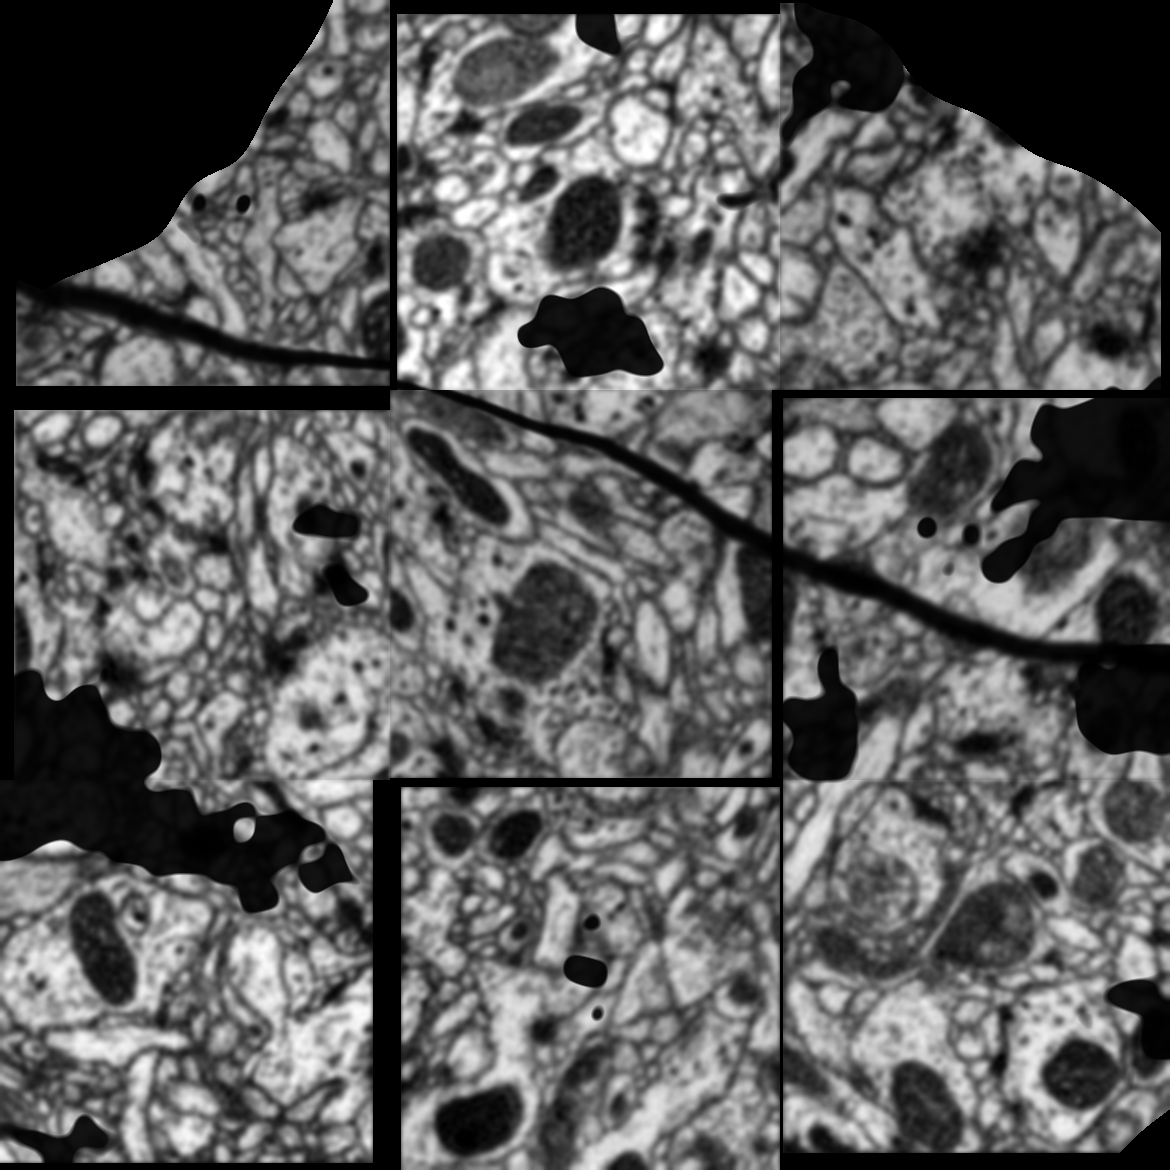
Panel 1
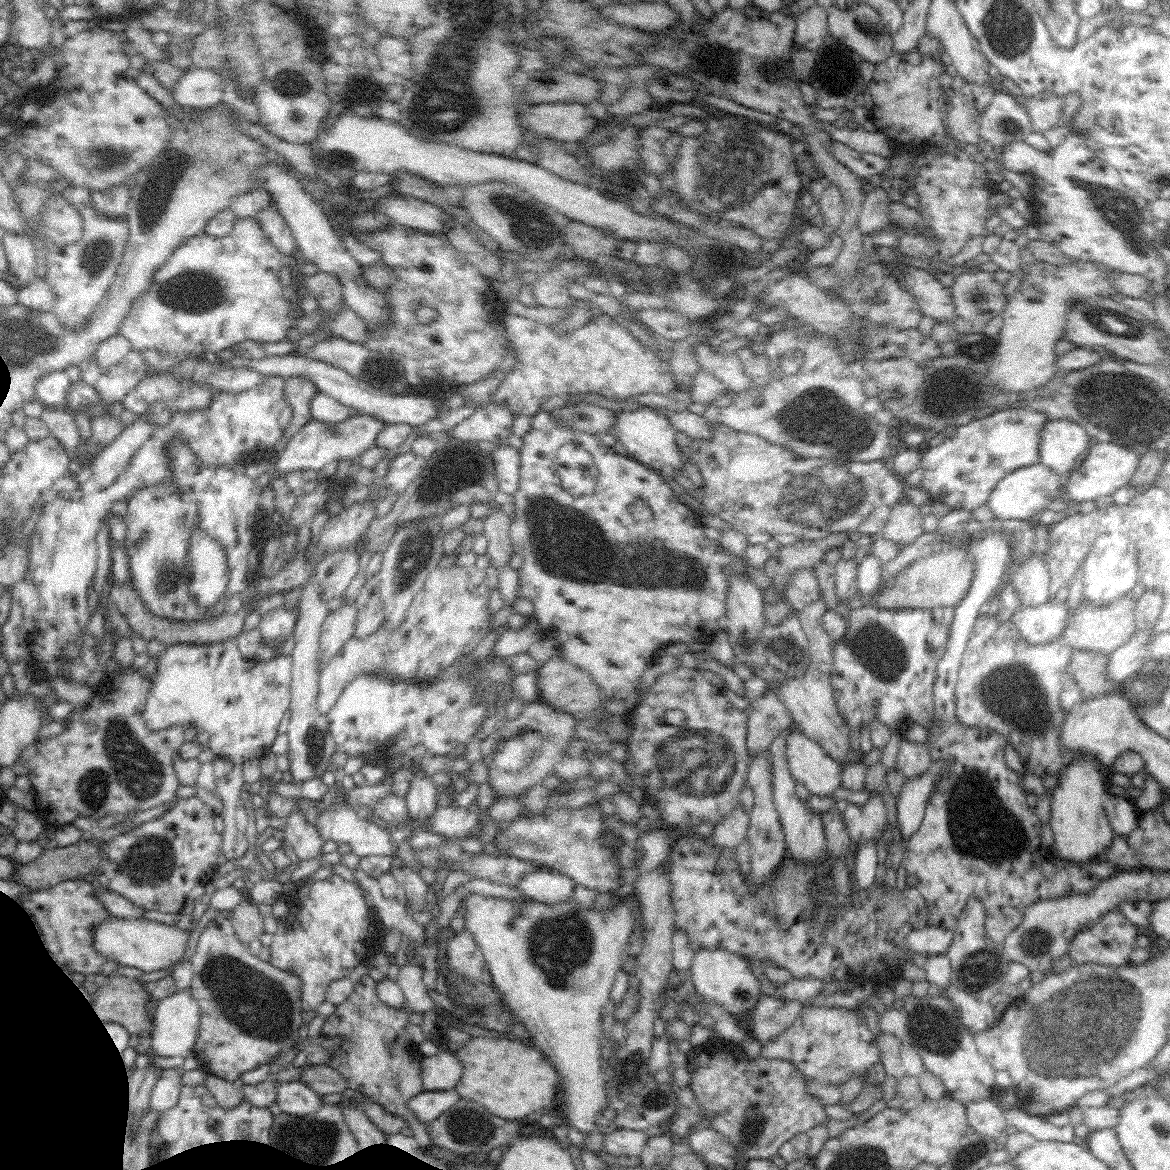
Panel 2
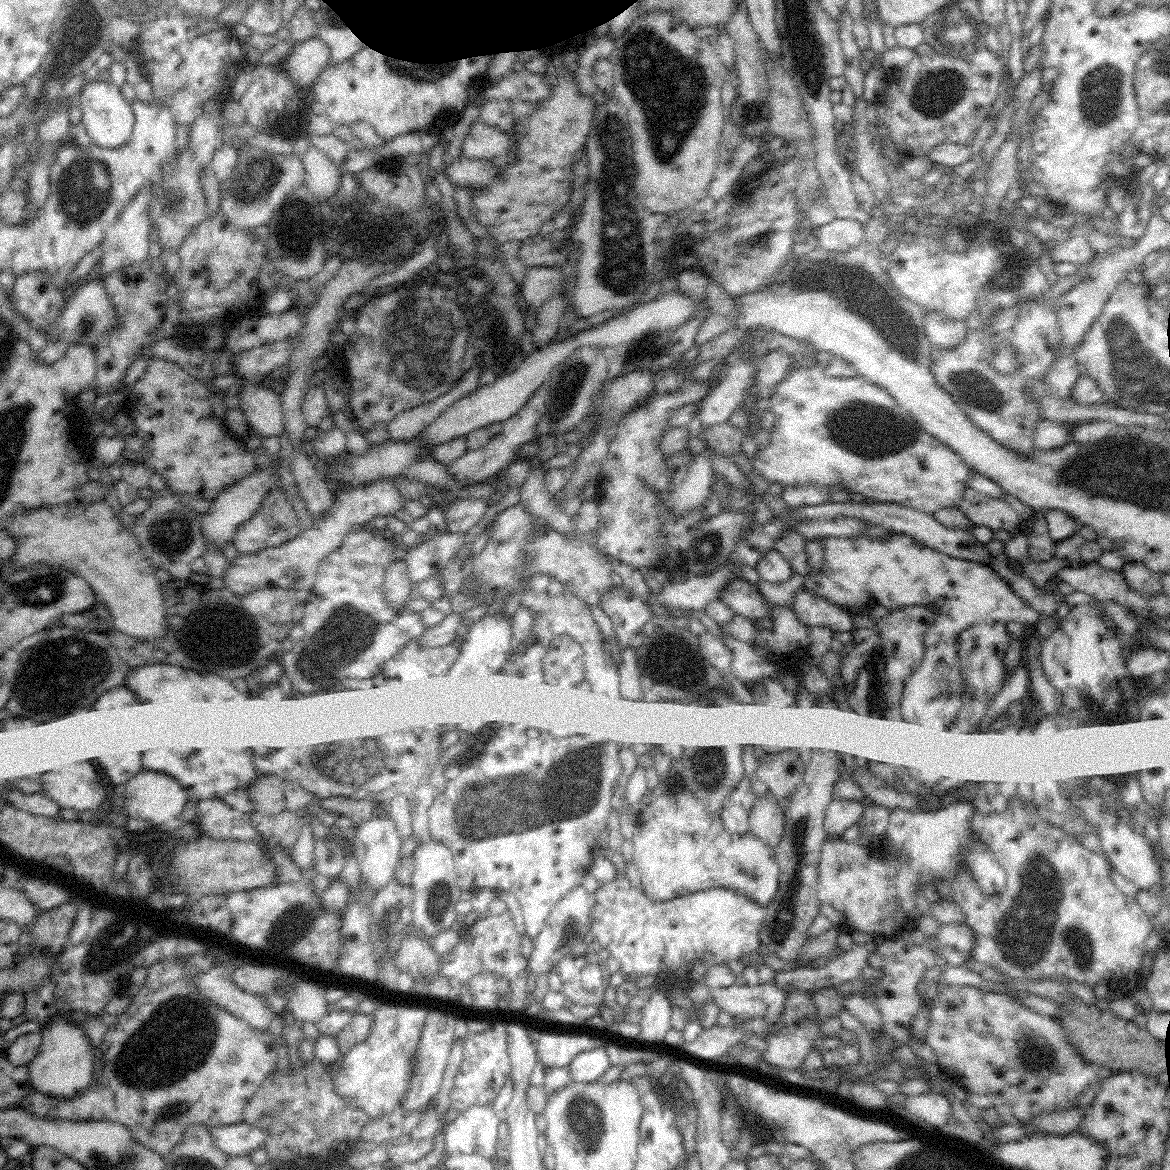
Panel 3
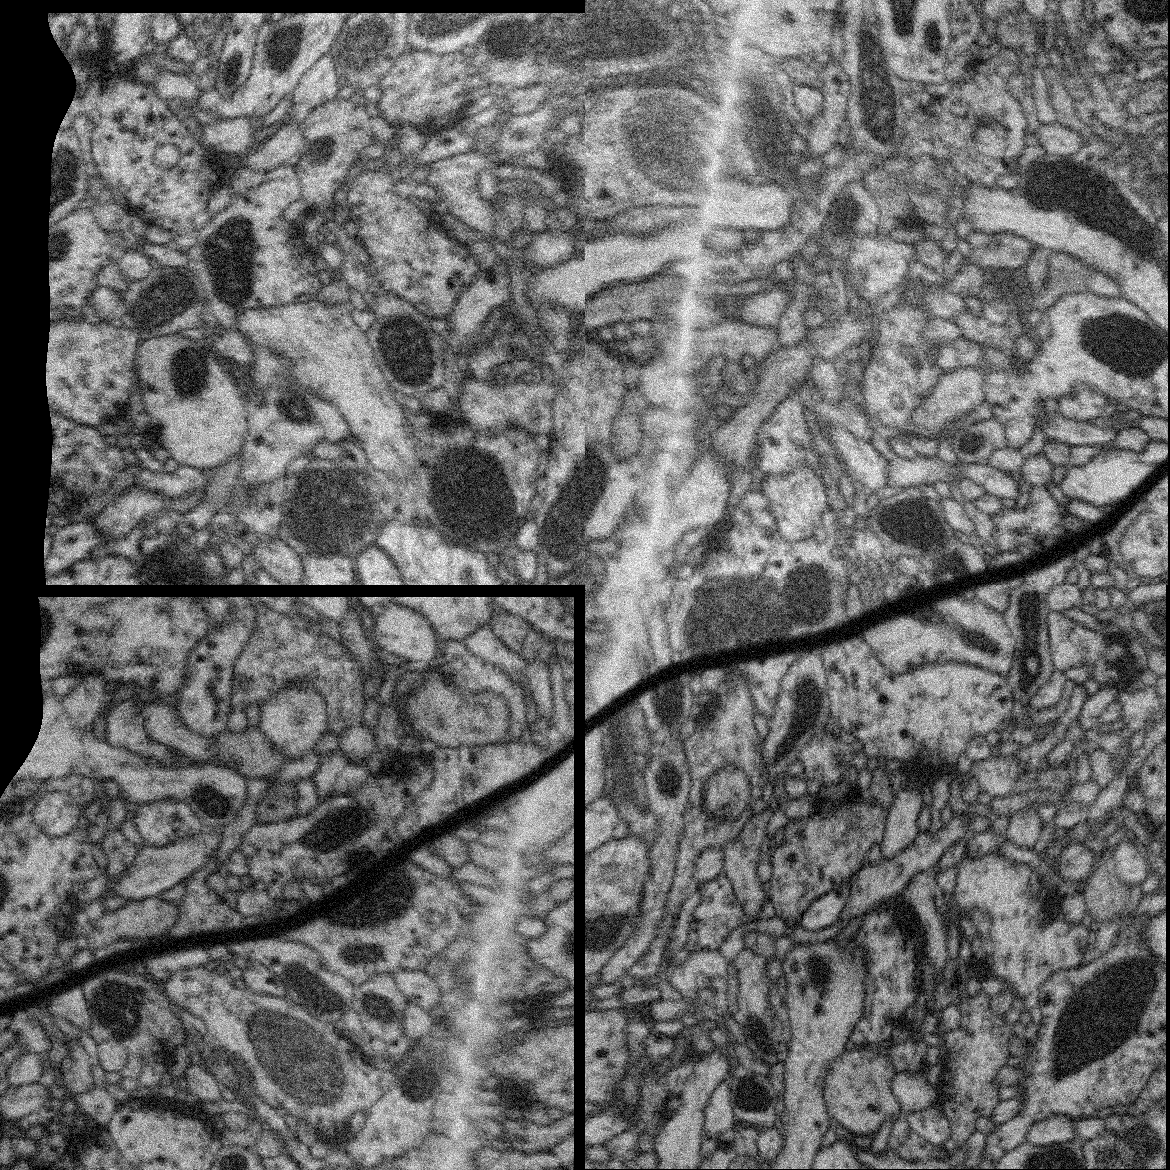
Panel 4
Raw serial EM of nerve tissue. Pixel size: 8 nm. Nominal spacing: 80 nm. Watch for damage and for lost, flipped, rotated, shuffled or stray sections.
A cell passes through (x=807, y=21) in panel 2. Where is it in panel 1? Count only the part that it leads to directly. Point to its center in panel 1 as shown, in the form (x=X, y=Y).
(x=1071, y=929)

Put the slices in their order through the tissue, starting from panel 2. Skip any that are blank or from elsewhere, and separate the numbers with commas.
2, 3, 4, 1

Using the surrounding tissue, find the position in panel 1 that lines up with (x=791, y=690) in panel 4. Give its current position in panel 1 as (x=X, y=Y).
(x=404, y=599)

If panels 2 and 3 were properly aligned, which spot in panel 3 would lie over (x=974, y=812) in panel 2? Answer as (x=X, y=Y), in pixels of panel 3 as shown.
(x=183, y=1029)

